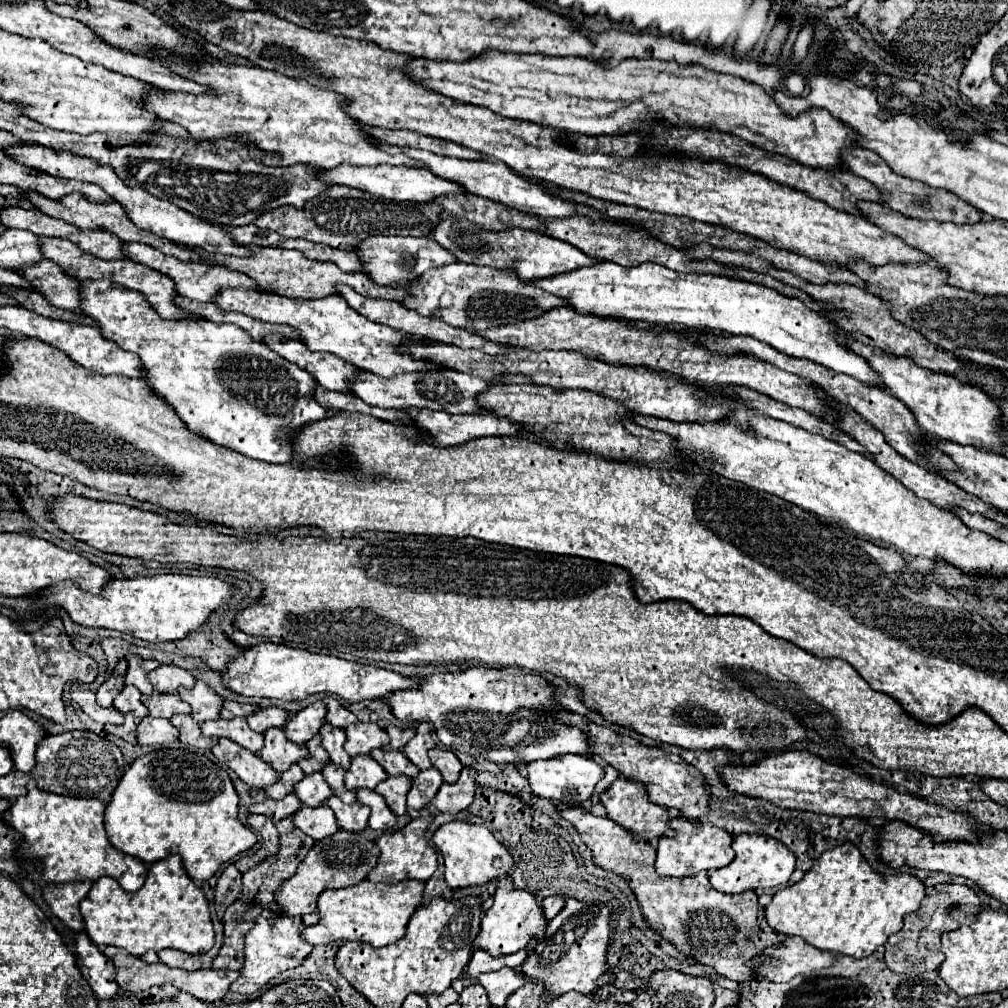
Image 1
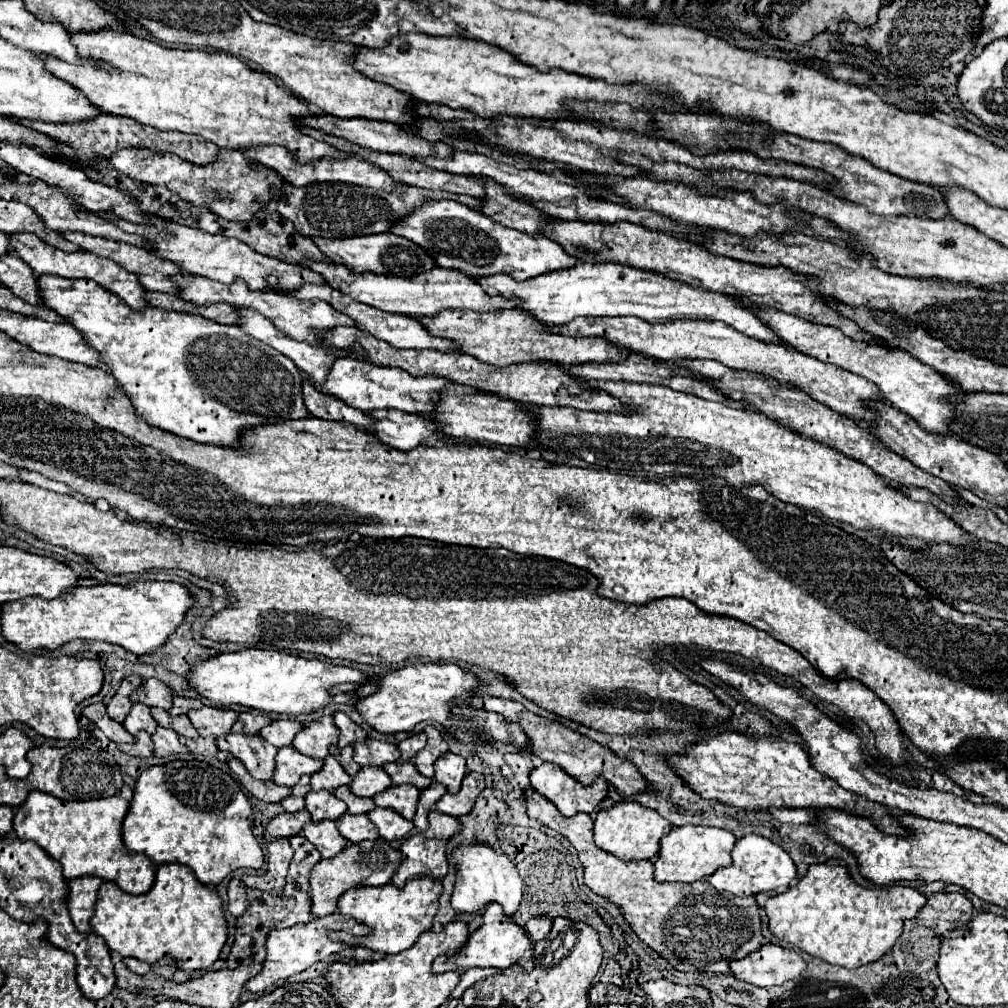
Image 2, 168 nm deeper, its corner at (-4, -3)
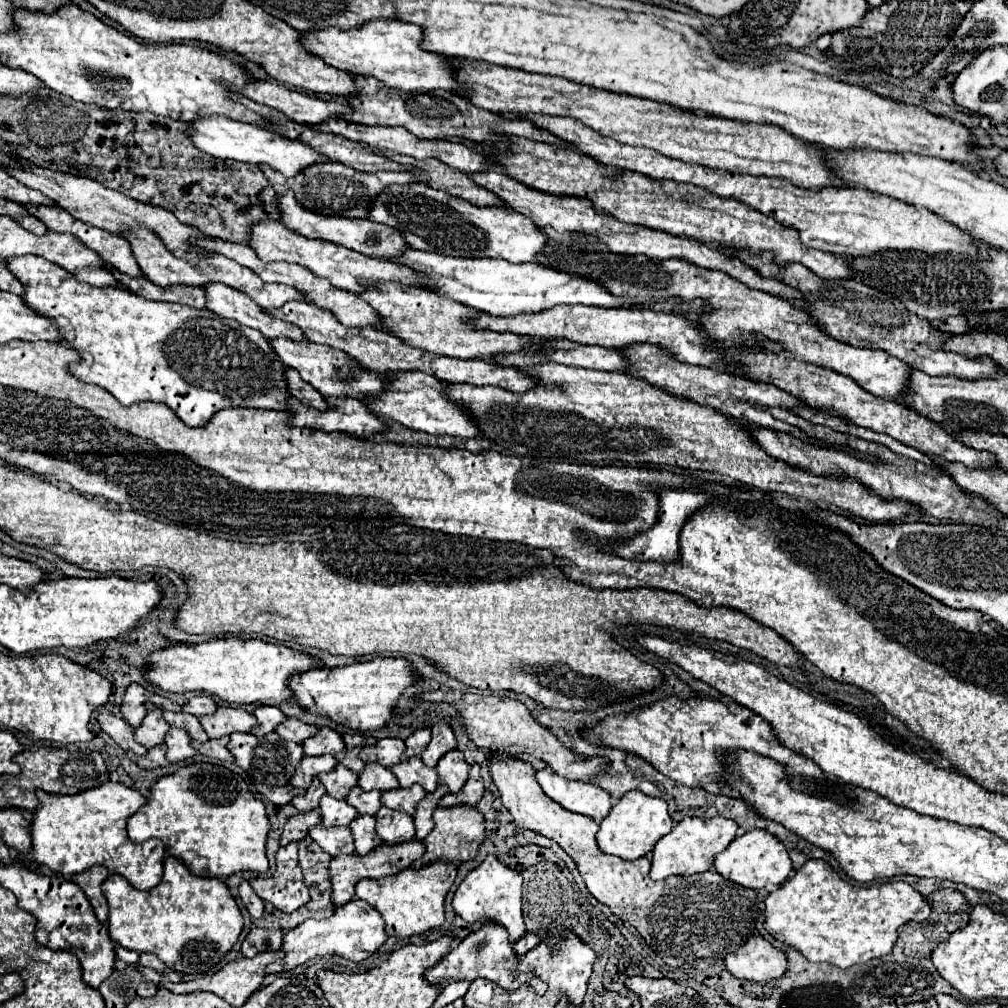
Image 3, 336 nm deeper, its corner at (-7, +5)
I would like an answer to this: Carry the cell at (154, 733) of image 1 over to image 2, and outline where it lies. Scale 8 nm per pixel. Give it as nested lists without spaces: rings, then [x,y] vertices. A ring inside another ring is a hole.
[[[158,727],[156,733],[152,735],[152,741],[154,741],[156,757],[166,757],[172,753],[188,753],[188,749],[180,743],[180,735],[170,729]]]

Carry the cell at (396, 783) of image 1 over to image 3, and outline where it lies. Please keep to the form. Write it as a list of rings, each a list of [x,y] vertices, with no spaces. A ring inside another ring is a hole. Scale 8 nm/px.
[[[399,787],[399,789],[393,789],[393,791],[383,791],[381,793],[381,803],[389,809],[395,809],[395,811],[403,811],[407,815],[413,815],[415,813],[415,807],[417,803],[425,797],[425,789],[423,787]]]

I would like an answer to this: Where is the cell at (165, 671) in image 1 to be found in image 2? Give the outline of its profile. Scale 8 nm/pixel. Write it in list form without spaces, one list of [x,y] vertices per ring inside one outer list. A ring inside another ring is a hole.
[[[174,697],[174,707],[168,711],[170,715],[184,715],[190,709],[200,709],[202,701],[200,699],[186,699],[186,697]]]

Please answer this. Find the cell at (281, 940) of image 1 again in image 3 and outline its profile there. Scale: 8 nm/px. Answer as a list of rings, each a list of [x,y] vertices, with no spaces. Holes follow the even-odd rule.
[[[353,899],[337,907],[333,915],[327,919],[321,919],[321,921],[307,919],[301,925],[289,929],[283,935],[283,945],[281,945],[281,951],[285,953],[285,957],[271,963],[267,967],[267,973],[291,971],[297,965],[303,965],[313,957],[325,957],[325,955],[341,955],[351,961],[361,961],[373,955],[385,941],[387,941],[387,933],[385,933],[383,917],[373,907],[369,907],[369,903]]]

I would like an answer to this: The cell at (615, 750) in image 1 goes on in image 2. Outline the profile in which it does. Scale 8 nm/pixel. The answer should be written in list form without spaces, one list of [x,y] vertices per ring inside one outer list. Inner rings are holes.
[[[474,695],[474,697],[468,697],[466,705],[472,709],[484,709],[484,711],[498,713],[504,717],[506,723],[518,723],[528,737],[526,753],[532,753],[532,755],[540,757],[542,761],[558,765],[562,771],[566,771],[572,779],[576,779],[582,785],[592,785],[594,779],[604,777],[624,797],[634,797],[640,791],[650,789],[650,785],[642,779],[642,775],[638,775],[638,771],[634,771],[634,767],[630,767],[630,763],[622,763],[622,759],[610,755],[610,751],[606,751],[604,747],[598,747],[598,743],[594,743],[592,739],[586,739],[586,737],[570,731],[568,727],[562,727],[556,721],[550,721],[550,719],[544,719],[544,717],[530,713],[524,705],[520,705],[516,701],[510,701],[510,699],[504,701],[504,699],[496,699],[496,697]]]

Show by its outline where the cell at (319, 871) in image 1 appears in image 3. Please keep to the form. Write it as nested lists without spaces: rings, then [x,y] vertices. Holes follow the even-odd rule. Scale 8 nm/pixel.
[[[411,839],[405,843],[397,843],[397,845],[389,845],[383,843],[383,847],[375,847],[373,851],[369,851],[369,855],[341,855],[337,859],[331,859],[329,865],[329,877],[333,883],[333,905],[345,905],[355,897],[355,883],[359,879],[379,879],[379,877],[387,877],[387,875],[395,875],[403,869],[407,869],[415,859],[419,859],[423,855],[425,847],[419,839]]]

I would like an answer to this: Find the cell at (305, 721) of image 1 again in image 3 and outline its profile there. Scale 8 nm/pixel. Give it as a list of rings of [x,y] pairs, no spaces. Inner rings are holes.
[[[321,727],[317,735],[305,739],[303,751],[305,755],[325,755],[325,753],[341,753],[345,749],[341,735],[335,729]]]

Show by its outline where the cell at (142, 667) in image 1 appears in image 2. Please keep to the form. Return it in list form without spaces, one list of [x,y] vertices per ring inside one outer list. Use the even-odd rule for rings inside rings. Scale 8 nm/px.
[[[148,679],[140,685],[136,693],[132,693],[132,703],[144,703],[148,707],[160,707],[164,711],[172,709],[172,695],[166,691],[164,683],[158,679]]]

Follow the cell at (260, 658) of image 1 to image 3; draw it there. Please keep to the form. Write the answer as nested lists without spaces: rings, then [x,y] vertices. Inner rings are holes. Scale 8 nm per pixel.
[[[209,639],[199,645],[177,643],[167,649],[149,655],[147,679],[163,691],[187,693],[205,691],[217,695],[227,703],[257,703],[257,701],[289,701],[293,693],[289,691],[289,679],[297,673],[309,669],[325,667],[317,657],[305,655],[301,651],[273,645],[261,639]]]

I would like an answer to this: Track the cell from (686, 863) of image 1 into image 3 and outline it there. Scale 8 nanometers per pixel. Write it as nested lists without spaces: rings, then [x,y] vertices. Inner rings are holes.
[[[685,817],[673,827],[669,835],[657,841],[657,847],[653,847],[651,877],[659,881],[669,875],[693,875],[693,873],[707,871],[713,865],[715,855],[727,849],[729,843],[735,839],[735,835],[737,835],[737,823],[733,819]]]

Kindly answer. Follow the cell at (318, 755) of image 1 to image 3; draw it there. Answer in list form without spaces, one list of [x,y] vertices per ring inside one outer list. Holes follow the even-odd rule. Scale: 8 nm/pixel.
[[[337,763],[335,765],[335,771],[329,771],[325,775],[319,775],[319,781],[325,785],[327,793],[335,799],[345,799],[349,789],[357,785],[357,773],[355,771],[349,771],[345,765]]]

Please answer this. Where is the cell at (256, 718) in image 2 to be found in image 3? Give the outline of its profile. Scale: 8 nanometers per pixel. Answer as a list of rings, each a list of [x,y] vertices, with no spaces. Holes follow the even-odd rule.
[[[259,705],[253,715],[257,717],[257,725],[253,727],[253,735],[257,737],[263,737],[267,733],[271,733],[283,719],[285,719],[285,713],[279,709],[279,707],[271,707],[271,705]]]

